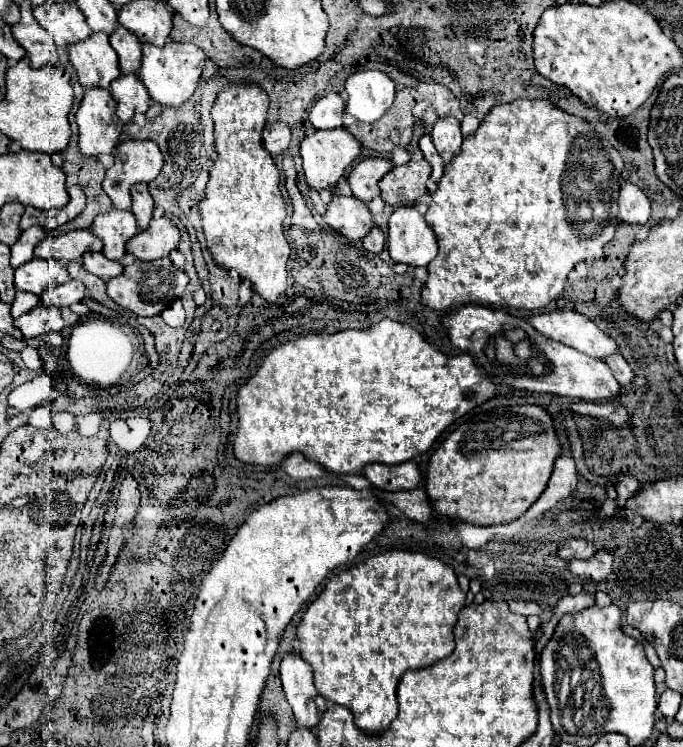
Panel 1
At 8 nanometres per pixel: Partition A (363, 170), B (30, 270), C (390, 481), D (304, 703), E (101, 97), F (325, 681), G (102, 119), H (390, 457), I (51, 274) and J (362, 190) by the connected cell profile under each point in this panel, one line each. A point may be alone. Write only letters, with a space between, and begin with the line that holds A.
A J
B I
C
D
E G
F
H

